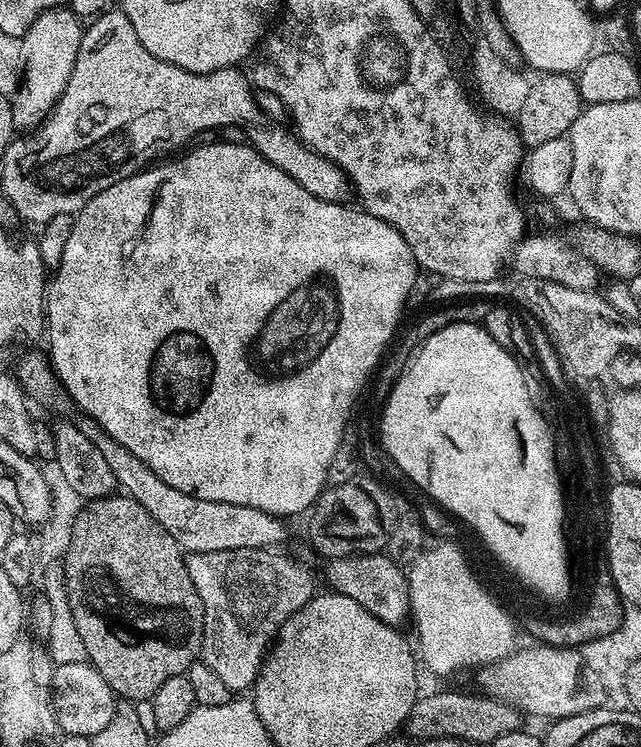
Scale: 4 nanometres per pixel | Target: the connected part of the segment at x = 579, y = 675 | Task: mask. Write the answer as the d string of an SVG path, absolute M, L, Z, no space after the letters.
M542 643L532 647L517 647L497 664L479 669L480 684L484 687L481 689L496 700L515 704L521 713L549 716L552 722L603 708L609 703L608 688L603 678L590 665L584 664L585 657L577 649L554 648Z

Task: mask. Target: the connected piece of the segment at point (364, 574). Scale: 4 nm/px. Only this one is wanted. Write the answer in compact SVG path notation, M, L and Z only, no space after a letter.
M373 554L370 556L347 556L341 560L328 560L328 584L327 587L334 592L341 592L343 596L354 598L354 602L358 602L358 606L362 606L370 614L374 614L374 618L378 618L382 622L393 626L403 625L403 620L407 621L410 616L408 606L408 581L406 572L399 564L392 561L391 556L387 554Z

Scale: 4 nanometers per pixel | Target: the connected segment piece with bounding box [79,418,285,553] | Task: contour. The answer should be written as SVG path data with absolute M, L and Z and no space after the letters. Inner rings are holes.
M87 418L79 421L82 434L110 462L110 470L114 470L117 485L134 502L142 506L163 527L174 542L185 553L213 552L214 550L238 550L239 548L275 549L275 544L284 540L285 521L278 516L271 516L262 510L254 510L254 506L234 506L230 502L206 502L206 498L194 498L194 494L182 494L182 490L174 490L174 486L166 486L142 458L134 458L126 446L122 446L110 434L106 434L95 420Z

